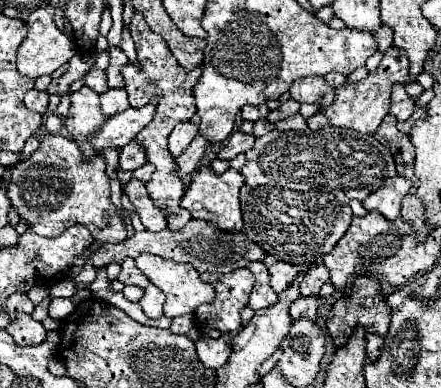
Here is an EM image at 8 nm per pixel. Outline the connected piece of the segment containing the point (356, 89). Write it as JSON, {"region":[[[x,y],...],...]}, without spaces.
{"region":[[[390,47],[384,53],[384,59],[380,63],[380,67],[376,71],[370,71],[368,77],[356,85],[346,83],[336,91],[336,97],[332,101],[332,105],[320,107],[320,113],[324,113],[330,119],[330,125],[334,127],[346,127],[346,129],[354,129],[360,133],[376,133],[384,115],[388,113],[388,101],[390,101],[390,87],[392,83],[402,83],[406,93],[412,97],[412,101],[418,101],[420,93],[424,91],[420,83],[410,81],[408,77],[408,57],[404,53],[404,49],[400,47]]]}

